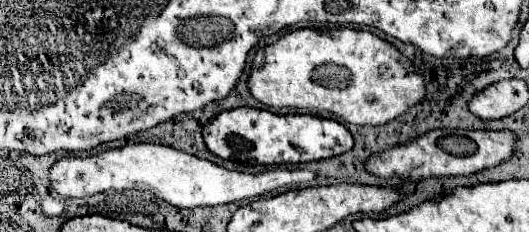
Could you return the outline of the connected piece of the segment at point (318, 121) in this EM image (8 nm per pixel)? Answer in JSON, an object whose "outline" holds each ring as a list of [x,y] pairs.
{"outline":[[[234,108],[214,116],[202,130],[206,148],[222,160],[256,164],[302,164],[348,152],[354,142],[350,132],[336,120],[310,114],[272,114],[258,108]]]}

